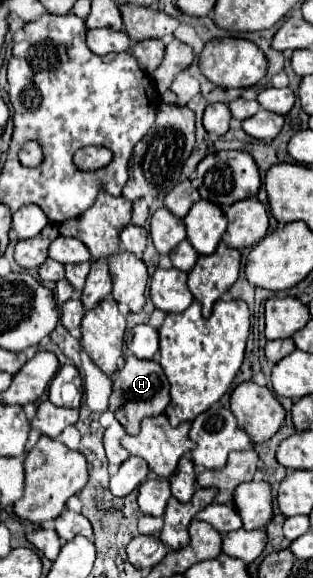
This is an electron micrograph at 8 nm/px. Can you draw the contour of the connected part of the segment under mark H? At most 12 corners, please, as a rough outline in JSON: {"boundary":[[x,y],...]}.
{"boundary":[[126,357],[110,411],[130,435],[170,403],[156,361]]}

